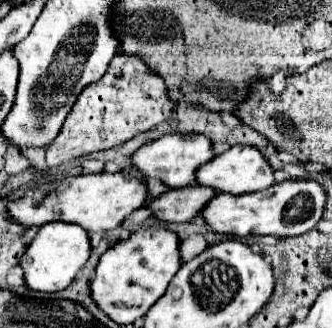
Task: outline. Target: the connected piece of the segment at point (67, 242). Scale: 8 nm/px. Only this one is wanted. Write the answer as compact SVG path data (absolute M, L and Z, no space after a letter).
M49 222L39 228L33 242L27 246L19 266L23 268L23 278L29 290L59 292L73 282L75 274L89 260L89 254L91 254L91 244L87 232L81 226L65 222Z

